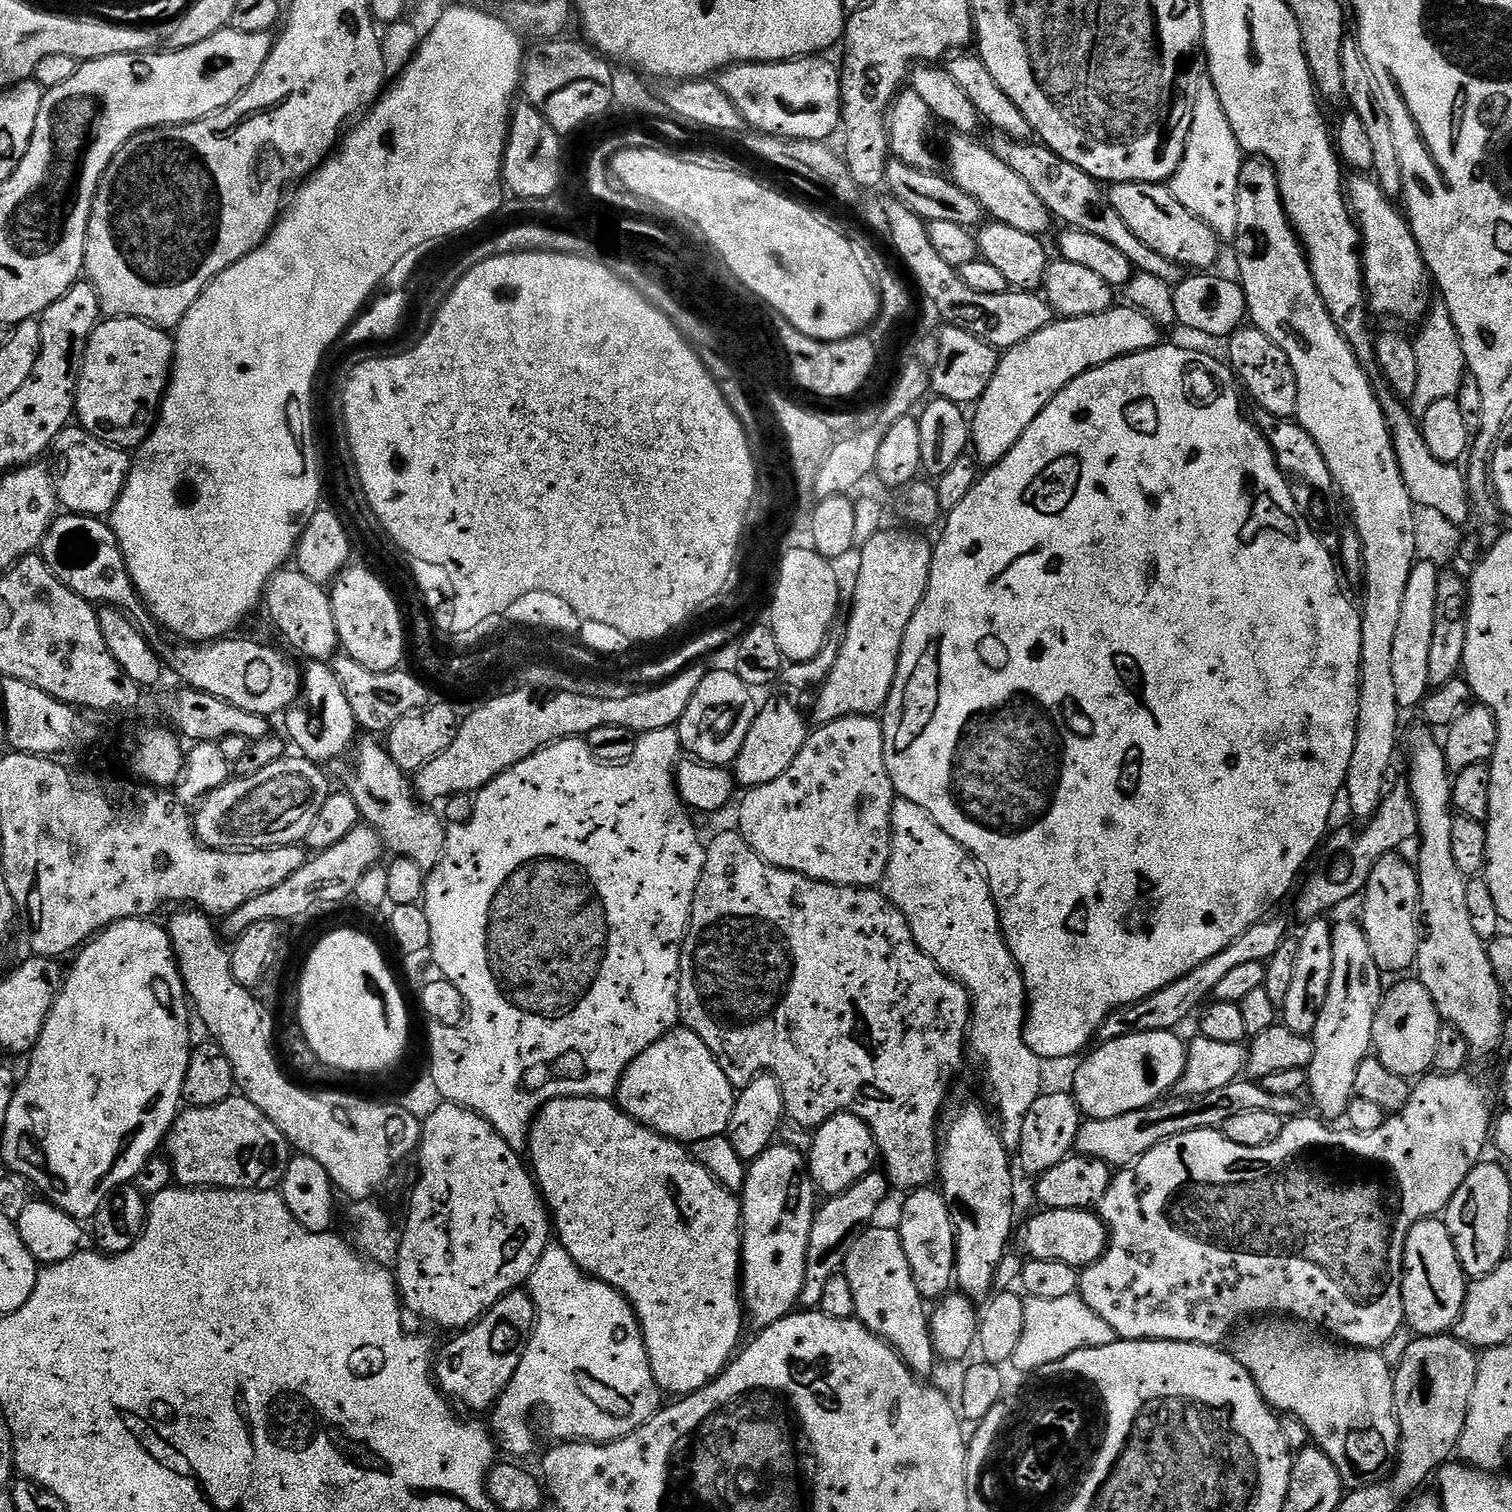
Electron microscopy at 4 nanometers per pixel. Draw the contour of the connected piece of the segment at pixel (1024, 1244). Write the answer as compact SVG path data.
M1079 1208L1078 1210L1040 1210L1024 1225L1019 1225L1019 1251L1028 1260L1053 1260L1077 1270L1089 1268L1108 1249L1108 1228L1095 1211Z

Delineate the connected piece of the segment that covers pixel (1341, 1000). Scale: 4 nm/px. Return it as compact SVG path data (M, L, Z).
M1363 923L1332 924L1334 938L1334 970L1330 974L1330 990L1326 990L1326 1003L1322 1005L1322 1014L1318 1014L1318 1022L1310 1037L1312 1042L1312 1061L1308 1063L1307 1095L1312 1095L1316 1108L1321 1117L1328 1122L1336 1120L1348 1111L1348 1103L1355 1097L1354 1082L1358 1079L1358 1066L1369 1059L1373 1051L1372 1035L1374 1034L1374 1018L1378 1014L1380 1001L1386 991L1385 977L1380 971L1378 962L1370 954L1370 942L1364 933Z

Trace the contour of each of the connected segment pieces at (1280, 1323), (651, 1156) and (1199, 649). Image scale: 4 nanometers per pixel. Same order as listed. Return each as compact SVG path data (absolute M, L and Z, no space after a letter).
M1268 1318L1265 1324L1252 1322L1245 1332L1237 1331L1230 1351L1254 1378L1269 1408L1280 1414L1297 1416L1314 1441L1334 1462L1349 1489L1377 1483L1392 1475L1400 1451L1400 1427L1394 1406L1393 1369L1379 1351L1354 1348L1329 1338L1313 1325L1291 1318Z
M571 1096L570 1098L562 1098L561 1100L551 1100L549 1104L545 1104L544 1107L536 1113L536 1119L532 1121L532 1129L528 1135L527 1155L529 1157L532 1156L530 1168L534 1173L534 1179L540 1189L540 1194L544 1197L545 1204L548 1205L551 1219L554 1221L554 1232L558 1237L558 1243L568 1251L570 1258L574 1258L574 1262L583 1272L587 1272L588 1275L594 1277L595 1280L606 1282L614 1290L618 1290L627 1298L629 1304L632 1305L632 1309L636 1312L636 1321L638 1321L640 1329L642 1330L642 1338L644 1339L646 1354L650 1362L650 1370L654 1374L654 1382L660 1387L661 1393L668 1395L669 1392L672 1398L683 1398L691 1394L691 1392L697 1392L698 1390L702 1390L707 1384L711 1384L712 1381L732 1363L742 1344L740 1335L744 1332L744 1324L746 1328L746 1311L742 1299L742 1265L740 1262L740 1241L742 1239L742 1217L740 1215L741 1201L737 1199L733 1193L727 1192L723 1186L720 1185L694 1157L692 1157L691 1151L689 1151L685 1145L681 1144L679 1140L670 1140L666 1136L660 1136L657 1132L653 1132L652 1129L647 1128L645 1124L637 1124L632 1117L627 1116L627 1114L613 1103L612 1100L592 1100L589 1096Z
M1161 342L1155 348L1120 356L1074 378L1074 382L1067 384L1048 403L1046 410L1042 410L1042 414L1038 414L1038 418L1026 426L1026 434L1018 438L1014 450L1010 450L1010 454L1006 454L1000 464L987 469L977 479L970 494L966 494L966 498L962 498L962 502L958 502L958 506L947 513L942 524L944 533L940 541L934 544L926 594L914 618L910 618L910 626L906 626L896 677L882 709L886 770L897 797L914 802L914 806L922 806L922 810L926 810L926 814L930 814L930 818L934 818L934 822L938 822L938 826L942 826L942 830L946 830L946 834L961 844L983 868L996 908L1000 911L1004 940L1008 943L1010 954L1014 954L1014 962L1018 962L1018 970L1028 995L1028 1018L1024 1022L1026 1046L1030 1046L1030 1050L1034 1050L1034 1054L1038 1054L1044 1062L1064 1060L1067 1056L1079 1057L1093 1043L1092 1036L1094 1040L1110 1013L1142 998L1150 998L1150 994L1190 974L1190 970L1202 966L1206 958L1222 954L1230 942L1242 938L1250 926L1265 919L1271 913L1268 911L1288 891L1293 891L1298 877L1317 855L1330 832L1328 823L1332 820L1336 795L1344 792L1344 779L1350 770L1350 754L1354 754L1358 722L1362 658L1360 608L1352 605L1347 594L1340 589L1341 573L1333 553L1328 552L1326 546L1318 542L1318 538L1314 538L1314 530L1310 530L1294 502L1294 494L1290 494L1290 486L1278 466L1276 455L1270 450L1260 429L1240 409L1240 396L1242 392L1238 381L1225 361L1215 361L1203 354L1194 354L1193 351L1178 350L1171 342Z

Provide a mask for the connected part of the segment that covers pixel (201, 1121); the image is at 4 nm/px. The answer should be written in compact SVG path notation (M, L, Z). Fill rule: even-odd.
M234 1094L218 1106L181 1111L166 1137L166 1159L172 1163L175 1183L182 1188L276 1190L286 1174L290 1145L254 1102Z

